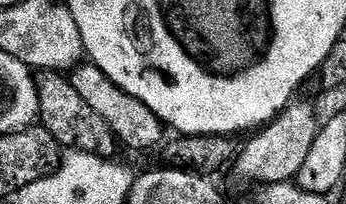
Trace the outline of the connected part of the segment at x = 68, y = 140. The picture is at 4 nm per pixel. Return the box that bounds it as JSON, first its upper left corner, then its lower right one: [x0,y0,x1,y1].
[34,71,116,158]

